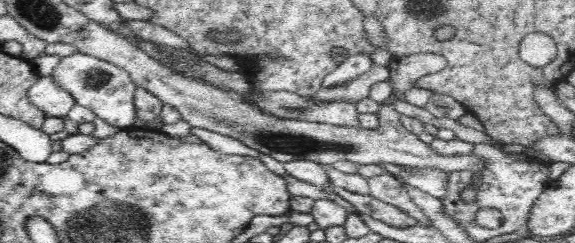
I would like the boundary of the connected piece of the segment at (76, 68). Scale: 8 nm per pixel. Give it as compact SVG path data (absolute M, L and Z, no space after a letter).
M77 51L60 60L53 69L52 77L56 85L69 92L77 104L91 109L97 117L102 118L111 126L119 129L129 129L134 126L136 119L134 94L137 86L125 69L93 55L81 54Z

